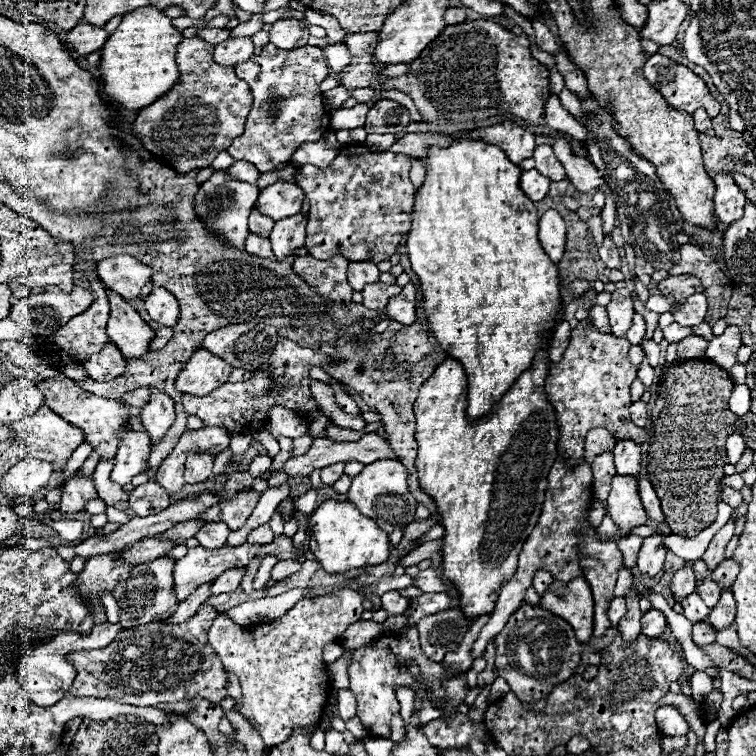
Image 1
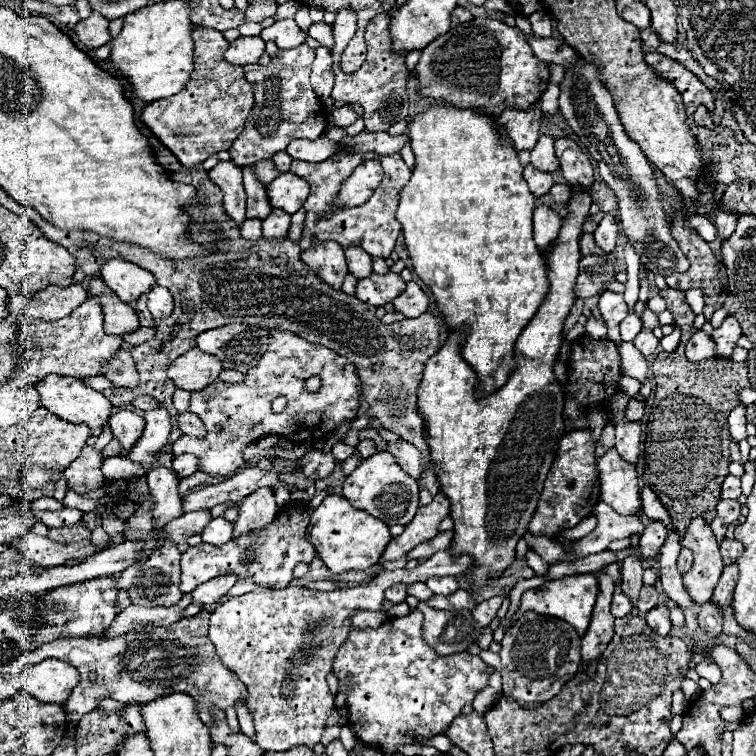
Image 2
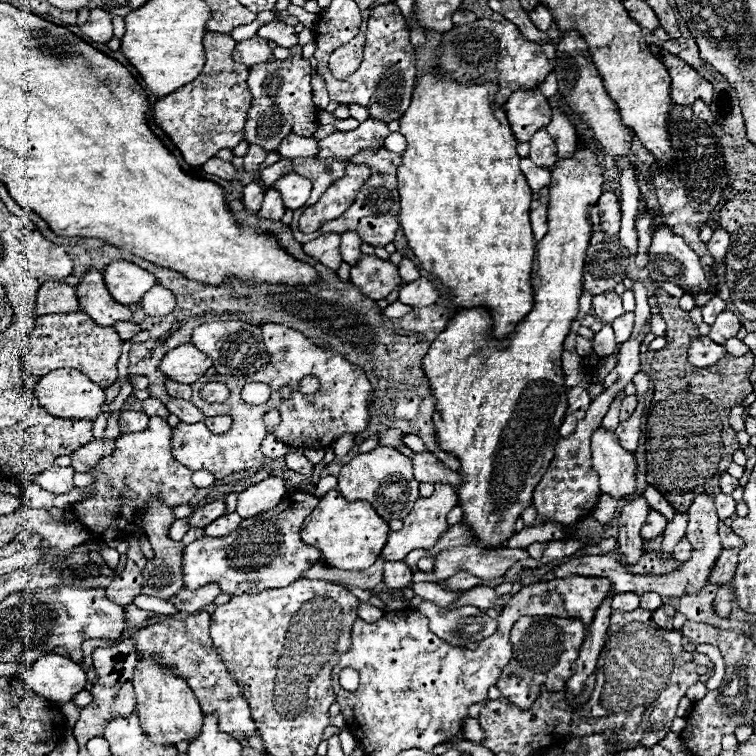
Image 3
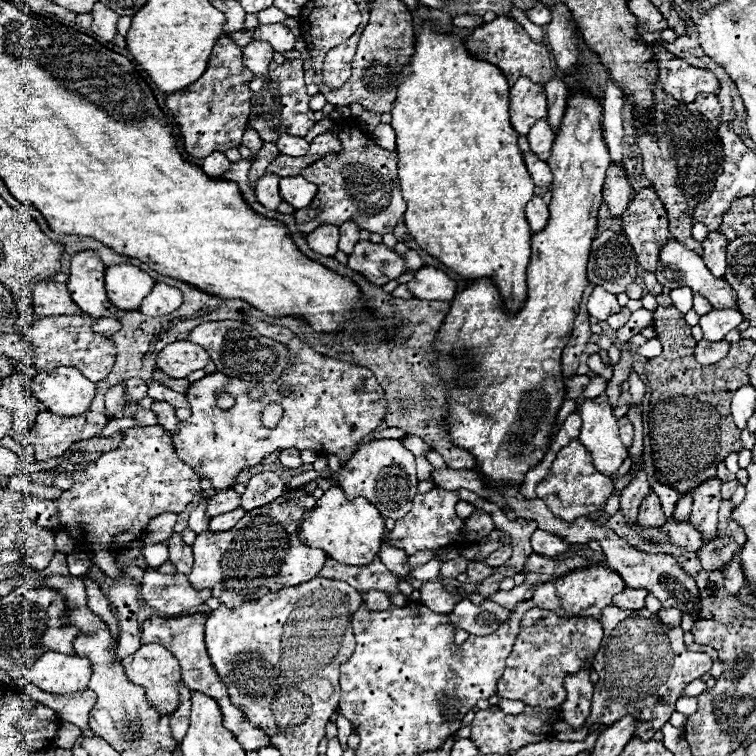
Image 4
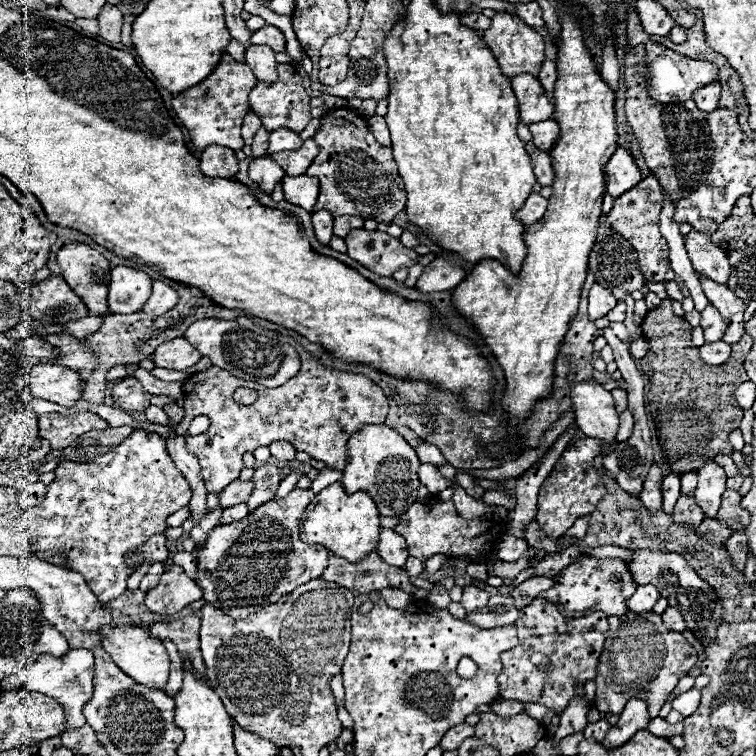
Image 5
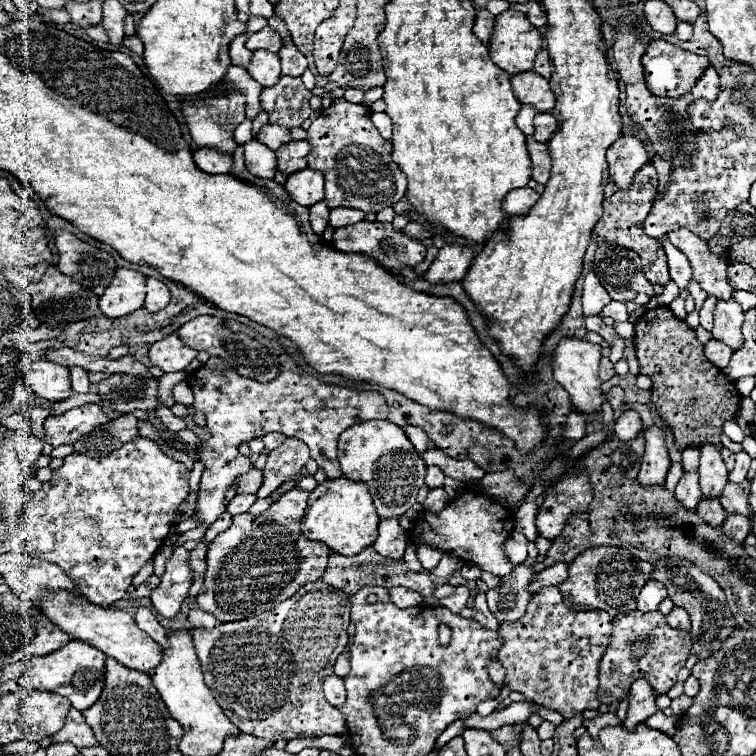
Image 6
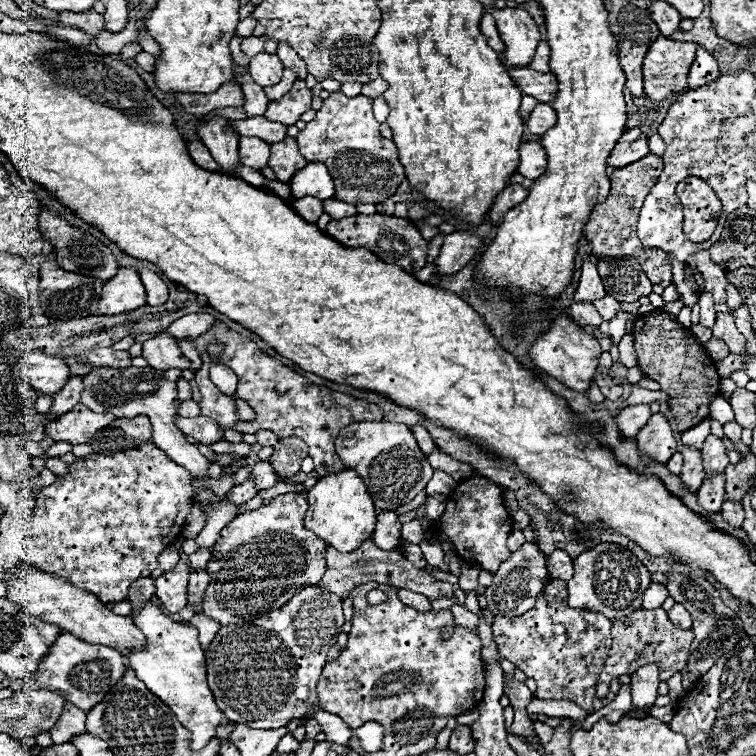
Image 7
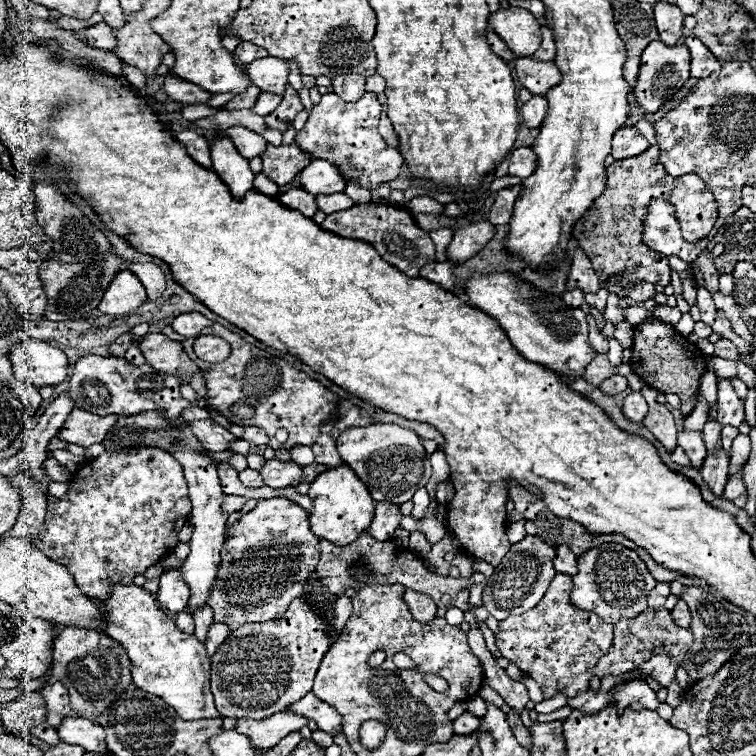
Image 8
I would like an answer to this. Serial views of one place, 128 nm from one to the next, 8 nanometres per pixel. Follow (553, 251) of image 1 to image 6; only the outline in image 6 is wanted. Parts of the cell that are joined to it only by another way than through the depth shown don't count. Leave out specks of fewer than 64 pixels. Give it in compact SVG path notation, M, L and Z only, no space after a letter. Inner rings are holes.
M518 188L506 194L506 198L502 200L502 212L506 212L508 216L518 216L518 214L526 214L532 204L540 198L540 194L532 188Z

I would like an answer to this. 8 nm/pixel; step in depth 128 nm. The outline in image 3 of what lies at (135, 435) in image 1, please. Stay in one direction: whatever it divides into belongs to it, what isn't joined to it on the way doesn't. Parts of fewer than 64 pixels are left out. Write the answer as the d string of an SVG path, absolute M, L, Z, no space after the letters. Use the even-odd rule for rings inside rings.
M122 410L118 424L120 424L122 432L140 432L140 430L144 430L148 426L148 416L144 412Z

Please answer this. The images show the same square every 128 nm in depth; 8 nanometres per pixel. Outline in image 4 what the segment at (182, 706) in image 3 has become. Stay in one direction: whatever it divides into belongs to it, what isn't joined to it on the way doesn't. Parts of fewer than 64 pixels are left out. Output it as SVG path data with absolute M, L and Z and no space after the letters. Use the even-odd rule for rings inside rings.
M142 644L138 648L138 652L126 656L122 660L124 672L130 678L130 682L146 688L146 696L150 700L150 704L158 710L158 712L166 712L172 714L178 708L178 690L176 684L180 680L180 666L178 660L162 646L162 644Z

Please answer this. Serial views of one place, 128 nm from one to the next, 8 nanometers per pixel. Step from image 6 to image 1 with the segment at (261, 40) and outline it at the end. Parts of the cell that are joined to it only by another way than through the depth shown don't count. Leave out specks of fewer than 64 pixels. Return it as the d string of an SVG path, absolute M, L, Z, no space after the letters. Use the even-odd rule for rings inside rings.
M282 18L272 24L270 42L282 50L294 50L306 46L310 32L296 18Z

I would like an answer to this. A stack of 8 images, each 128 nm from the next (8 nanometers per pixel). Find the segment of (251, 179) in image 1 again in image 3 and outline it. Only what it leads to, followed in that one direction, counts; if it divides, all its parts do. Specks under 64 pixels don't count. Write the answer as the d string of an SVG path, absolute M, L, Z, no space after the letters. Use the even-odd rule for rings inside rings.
M282 158L282 160L274 162L272 166L268 166L268 168L264 170L262 176L260 176L260 180L262 180L266 186L272 186L276 180L280 180L282 176L286 176L286 174L290 174L290 172L292 172L292 160Z

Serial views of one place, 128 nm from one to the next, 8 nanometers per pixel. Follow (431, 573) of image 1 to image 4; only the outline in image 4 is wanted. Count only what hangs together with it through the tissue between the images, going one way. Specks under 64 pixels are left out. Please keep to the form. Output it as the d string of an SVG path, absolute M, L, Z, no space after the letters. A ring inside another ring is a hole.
M470 562L470 566L466 568L466 574L468 574L468 582L472 584L478 584L482 580L486 580L488 576L492 576L498 568L494 566L488 566L488 564L480 564L480 562Z

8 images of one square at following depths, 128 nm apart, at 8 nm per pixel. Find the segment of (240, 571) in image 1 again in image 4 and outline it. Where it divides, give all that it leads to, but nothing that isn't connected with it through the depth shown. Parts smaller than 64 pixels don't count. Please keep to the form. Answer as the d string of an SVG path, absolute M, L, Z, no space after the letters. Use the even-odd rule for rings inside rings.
M174 574L174 582L162 588L156 588L150 582L146 582L146 590L142 590L142 598L154 610L168 616L176 616L184 610L204 604L210 598L210 592L198 592L190 586L184 574Z

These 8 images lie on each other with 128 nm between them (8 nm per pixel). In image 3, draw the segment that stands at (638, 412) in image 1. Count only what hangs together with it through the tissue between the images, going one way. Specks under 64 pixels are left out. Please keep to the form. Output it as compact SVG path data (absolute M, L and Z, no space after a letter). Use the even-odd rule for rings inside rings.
M636 395L626 396L621 402L620 420L628 420L636 410L636 404L638 404Z

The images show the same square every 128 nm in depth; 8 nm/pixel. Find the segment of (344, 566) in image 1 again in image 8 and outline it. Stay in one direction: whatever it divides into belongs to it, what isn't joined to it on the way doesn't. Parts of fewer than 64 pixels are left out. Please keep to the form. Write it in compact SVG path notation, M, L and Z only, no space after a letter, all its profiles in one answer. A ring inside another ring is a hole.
M346 464L318 474L318 478L310 484L308 496L314 500L314 510L310 512L310 526L318 538L330 540L334 544L350 544L362 532L366 532L372 522L376 502L372 500L368 488L354 474L354 470Z

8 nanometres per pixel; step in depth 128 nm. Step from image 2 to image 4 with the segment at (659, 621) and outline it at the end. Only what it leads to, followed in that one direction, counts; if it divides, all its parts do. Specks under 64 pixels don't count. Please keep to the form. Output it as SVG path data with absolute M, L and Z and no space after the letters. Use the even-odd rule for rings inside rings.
M668 608L668 610L660 610L660 612L658 612L658 618L660 618L664 624L670 624L670 628L676 628L676 626L680 626L682 612L678 612L676 608Z

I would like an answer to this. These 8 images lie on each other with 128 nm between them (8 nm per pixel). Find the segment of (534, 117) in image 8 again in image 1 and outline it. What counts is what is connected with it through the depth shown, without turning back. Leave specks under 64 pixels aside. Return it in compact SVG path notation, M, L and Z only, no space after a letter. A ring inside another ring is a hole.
M540 144L540 146L536 146L532 158L536 160L536 170L542 172L544 176L548 176L550 180L558 182L558 180L564 178L564 168L562 168L562 164L556 160L556 156L554 156L550 144Z

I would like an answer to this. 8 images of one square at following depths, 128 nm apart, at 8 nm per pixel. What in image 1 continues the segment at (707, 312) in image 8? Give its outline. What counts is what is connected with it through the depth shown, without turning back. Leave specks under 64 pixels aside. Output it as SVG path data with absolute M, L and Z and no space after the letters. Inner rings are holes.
M728 326L724 334L714 336L708 344L706 358L714 362L716 366L730 370L736 364L736 352L740 348L740 328L738 326Z

